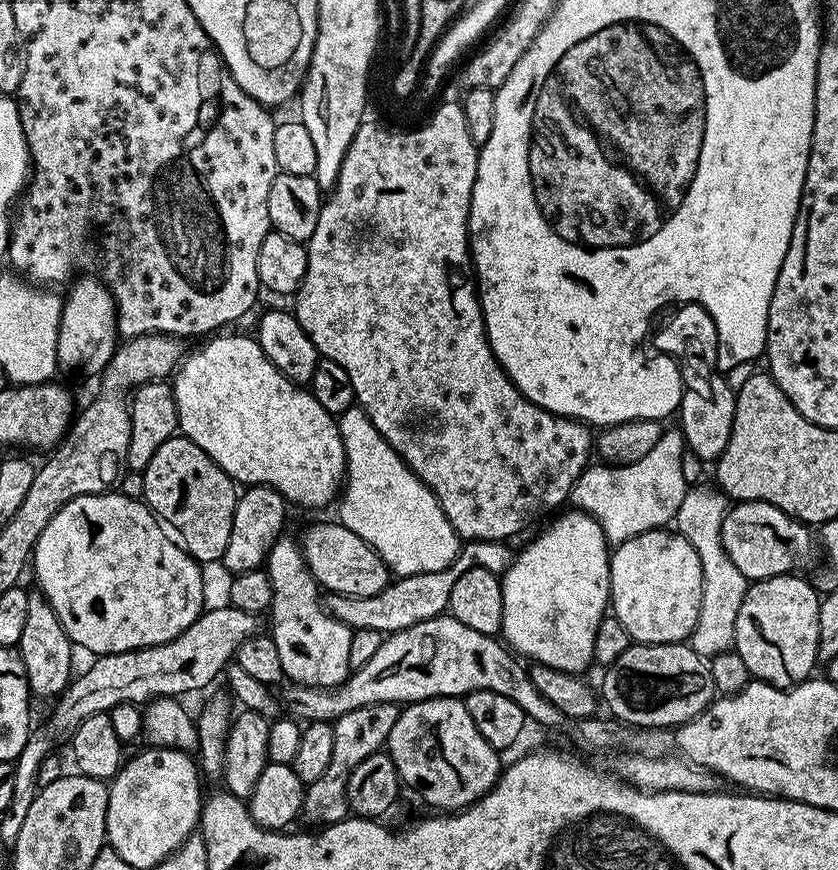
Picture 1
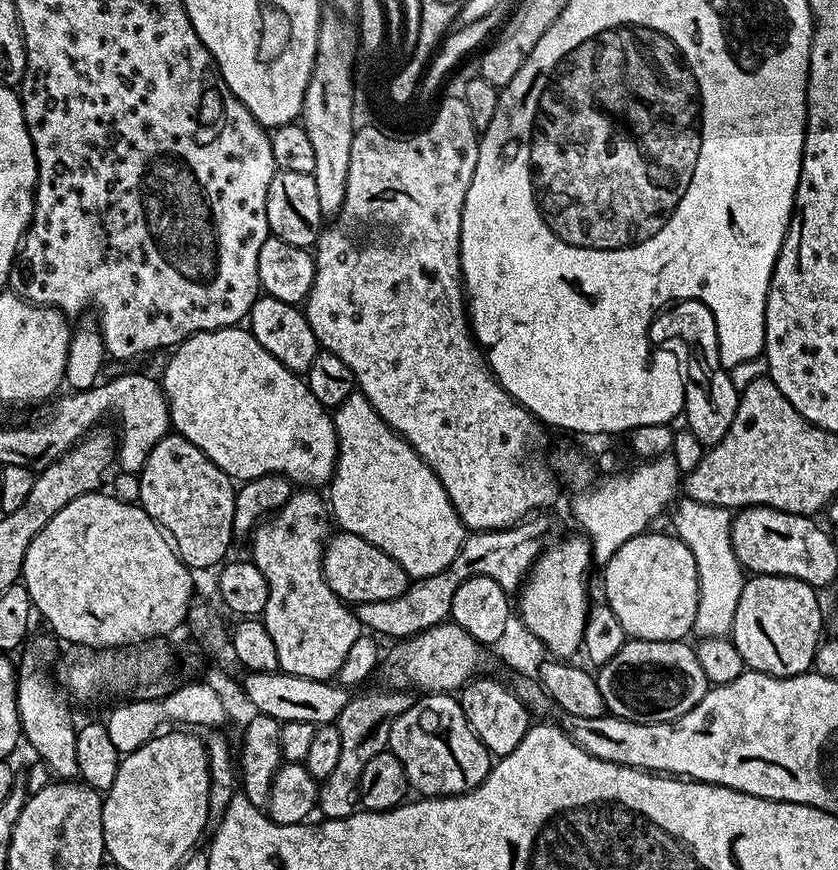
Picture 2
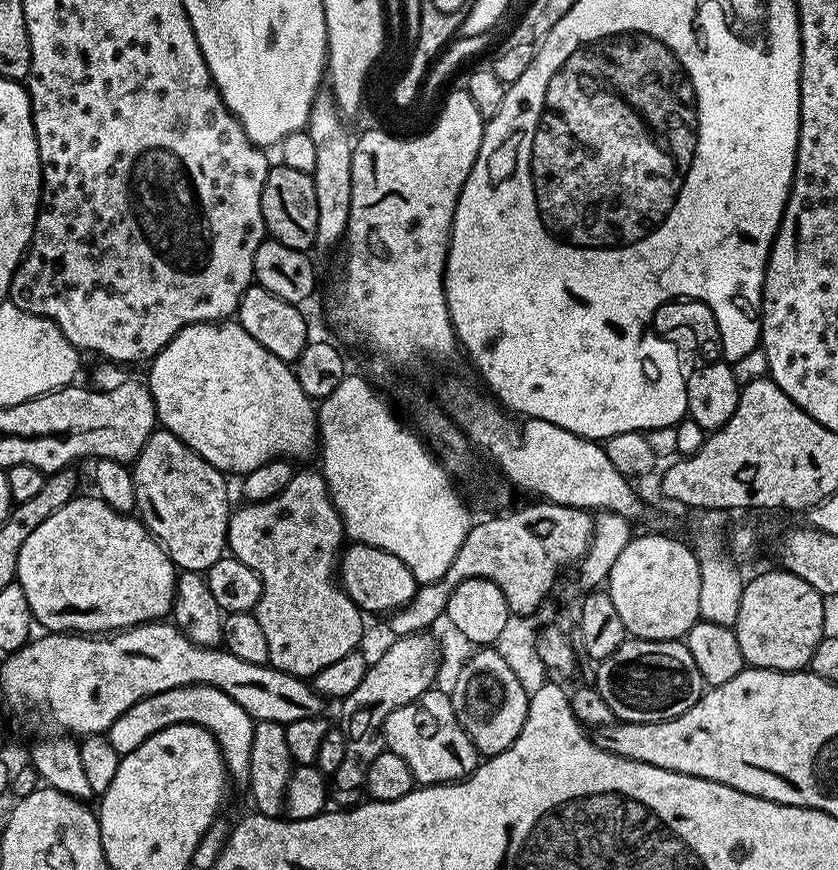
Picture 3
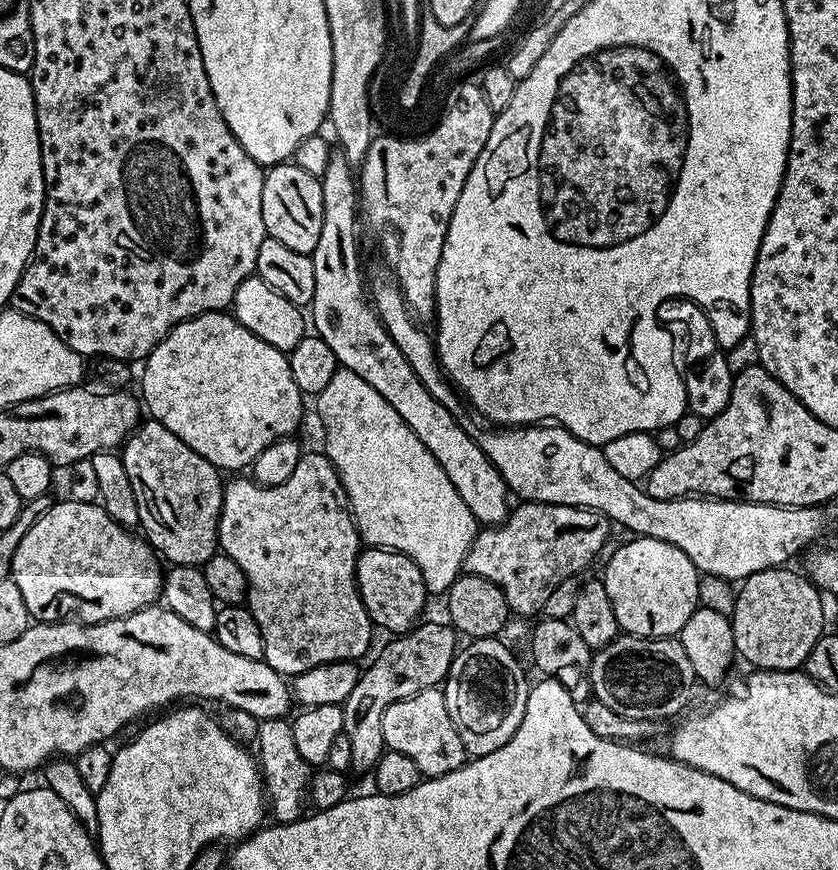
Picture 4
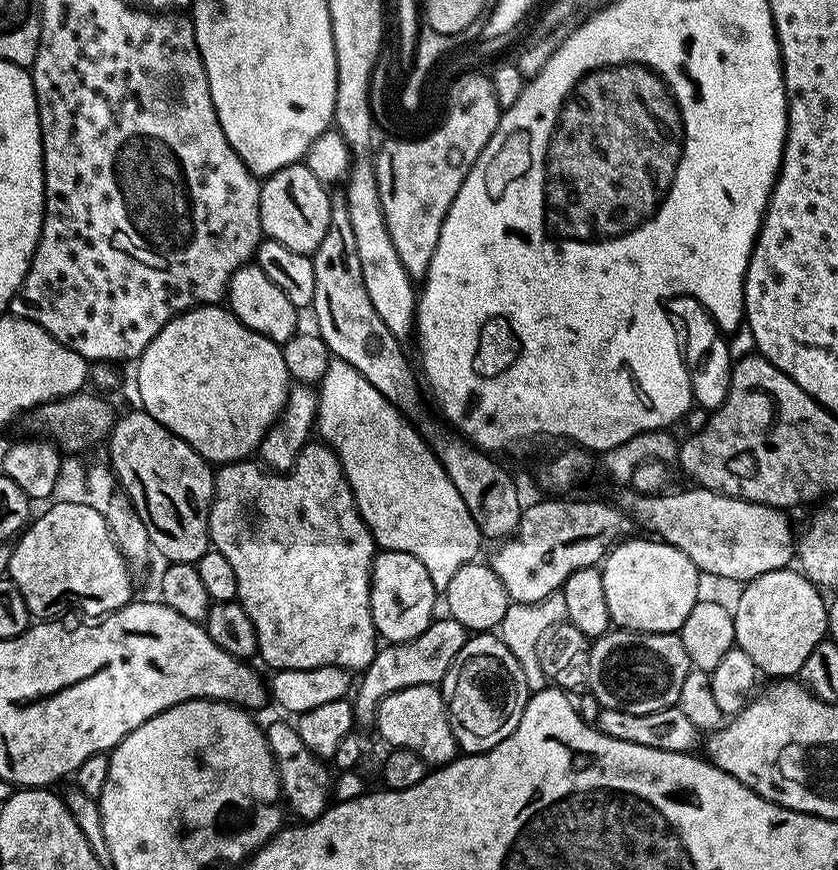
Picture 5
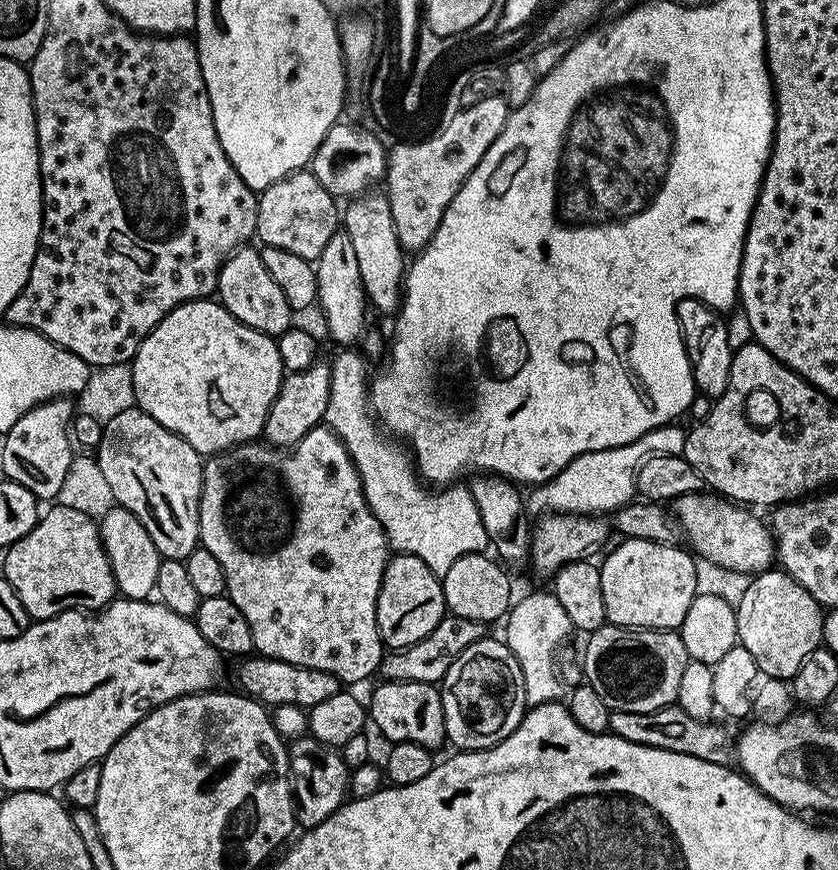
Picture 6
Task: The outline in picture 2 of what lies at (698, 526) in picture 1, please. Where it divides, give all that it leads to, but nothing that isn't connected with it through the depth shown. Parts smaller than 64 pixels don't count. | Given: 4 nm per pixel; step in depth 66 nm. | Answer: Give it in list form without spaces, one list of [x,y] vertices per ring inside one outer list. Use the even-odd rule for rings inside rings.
[[[687,498],[681,499],[670,512],[671,531],[688,547],[690,554],[694,554],[694,566],[698,570],[698,614],[694,614],[692,632],[700,638],[728,636],[734,622],[734,610],[738,610],[738,598],[742,598],[746,572],[731,545],[733,515],[733,509],[723,508],[721,504]]]

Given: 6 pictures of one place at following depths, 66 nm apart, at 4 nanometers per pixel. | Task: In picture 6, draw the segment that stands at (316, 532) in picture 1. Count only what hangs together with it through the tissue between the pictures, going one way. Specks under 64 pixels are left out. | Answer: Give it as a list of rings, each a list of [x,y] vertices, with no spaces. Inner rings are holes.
[[[393,555],[384,567],[384,577],[376,603],[378,630],[385,649],[399,650],[414,646],[414,642],[422,642],[422,638],[426,638],[426,634],[430,634],[434,626],[444,620],[445,615],[444,585],[441,577],[435,576],[430,566],[422,562],[422,558]]]

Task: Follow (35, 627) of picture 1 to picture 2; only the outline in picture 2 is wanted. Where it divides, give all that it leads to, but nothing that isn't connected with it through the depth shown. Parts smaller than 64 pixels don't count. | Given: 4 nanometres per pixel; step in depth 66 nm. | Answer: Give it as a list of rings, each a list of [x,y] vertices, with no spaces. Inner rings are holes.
[[[45,634],[45,636],[36,636],[33,635],[31,639],[27,641],[23,645],[22,653],[24,652],[24,657],[21,660],[18,660],[18,679],[16,681],[16,701],[18,702],[18,714],[20,715],[20,731],[22,733],[23,739],[28,740],[28,744],[30,747],[36,751],[35,755],[41,760],[46,767],[52,771],[53,777],[59,778],[61,781],[71,781],[73,778],[79,777],[80,771],[78,770],[78,750],[76,749],[76,734],[78,731],[77,725],[74,723],[72,725],[72,712],[67,708],[66,705],[63,704],[65,693],[62,691],[60,693],[60,688],[58,685],[52,681],[52,676],[48,673],[48,667],[51,666],[52,663],[56,660],[56,644],[58,645],[57,637],[51,634]]]

